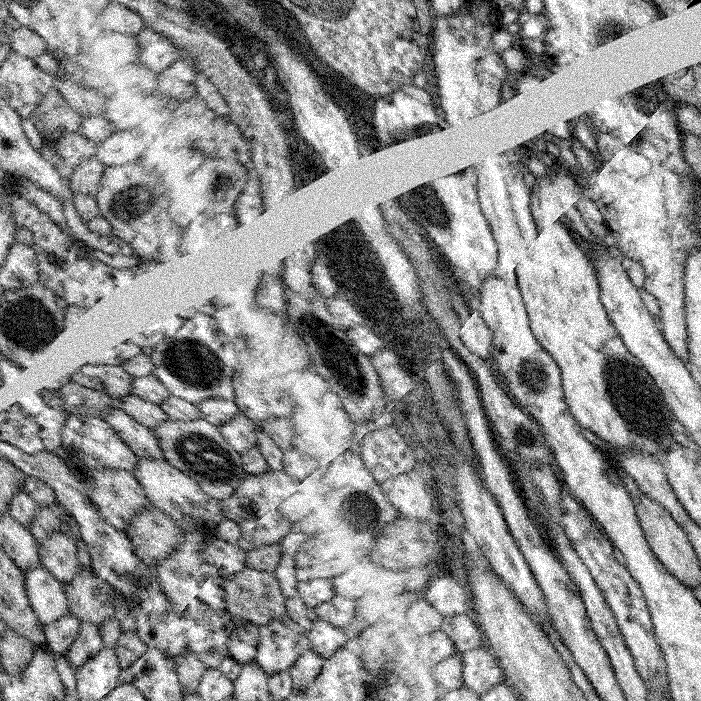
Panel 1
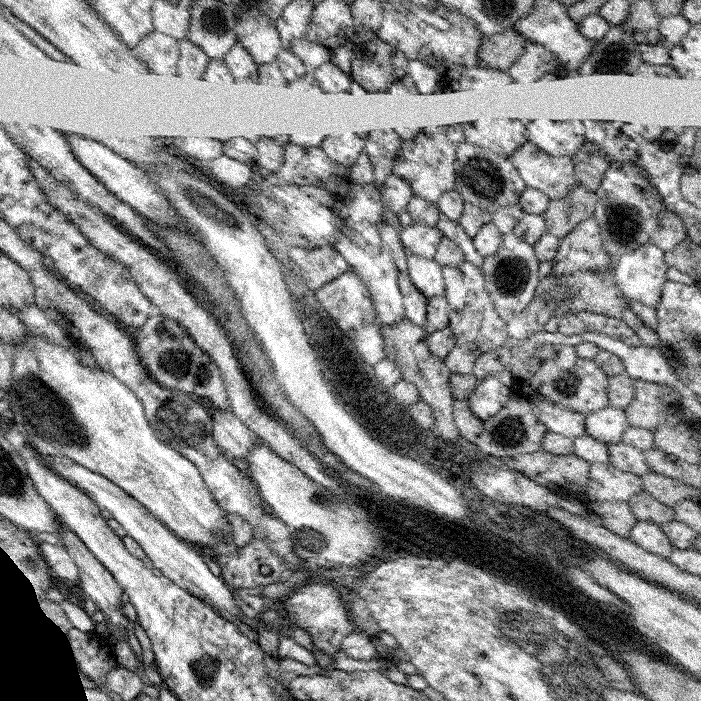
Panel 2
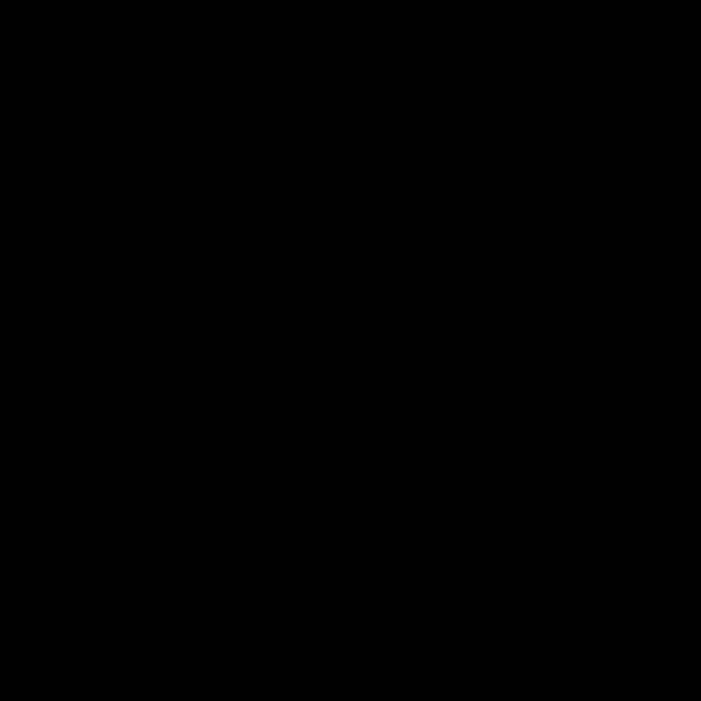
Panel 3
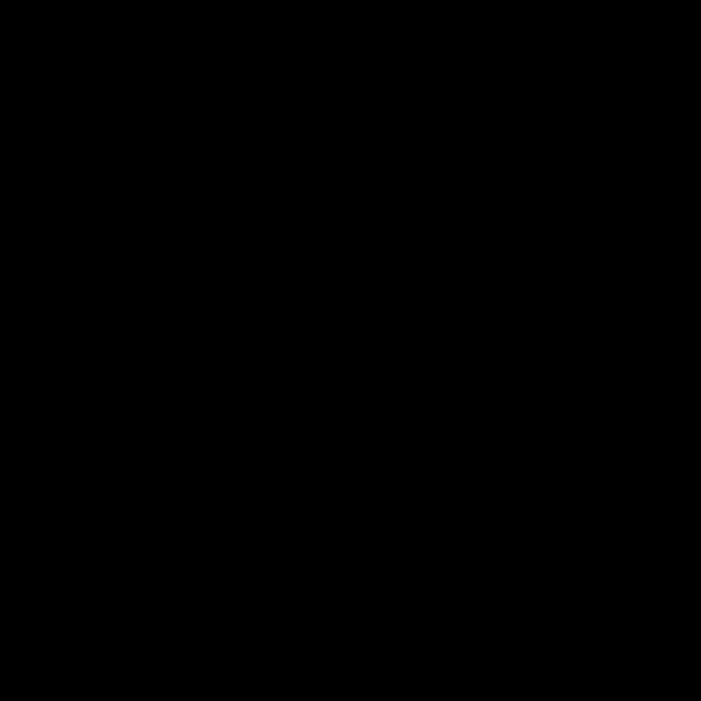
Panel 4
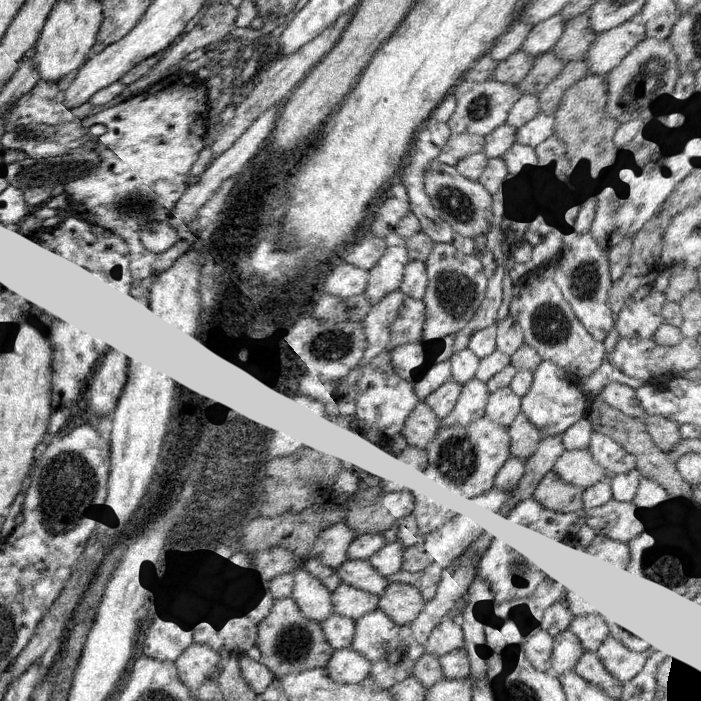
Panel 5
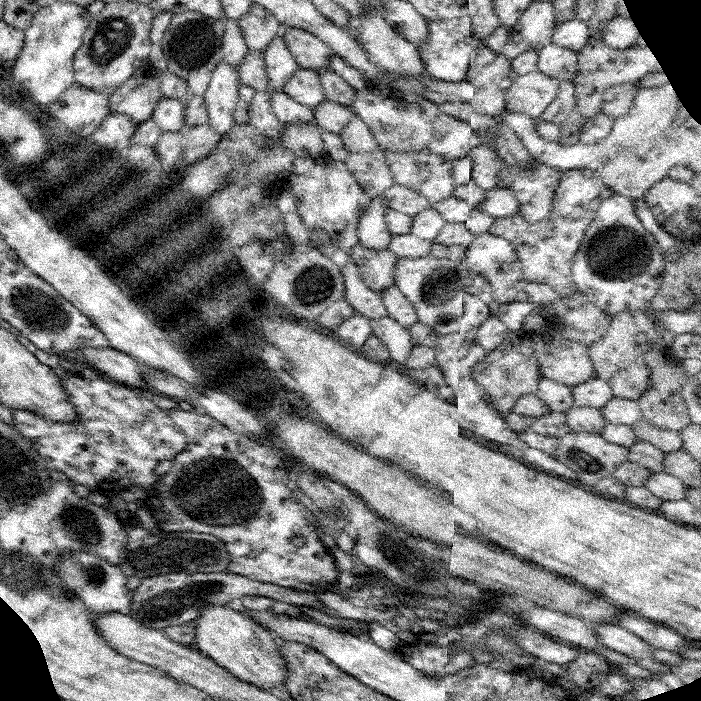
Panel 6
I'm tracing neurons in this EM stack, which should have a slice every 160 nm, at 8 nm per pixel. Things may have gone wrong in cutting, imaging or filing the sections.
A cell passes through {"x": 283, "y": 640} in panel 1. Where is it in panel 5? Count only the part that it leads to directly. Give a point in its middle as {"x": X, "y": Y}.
{"x": 351, "y": 603}

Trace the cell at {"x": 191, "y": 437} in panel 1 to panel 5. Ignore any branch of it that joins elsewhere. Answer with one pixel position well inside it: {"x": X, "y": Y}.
{"x": 503, "y": 407}

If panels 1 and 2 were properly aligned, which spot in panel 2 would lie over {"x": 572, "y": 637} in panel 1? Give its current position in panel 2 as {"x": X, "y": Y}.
{"x": 81, "y": 172}

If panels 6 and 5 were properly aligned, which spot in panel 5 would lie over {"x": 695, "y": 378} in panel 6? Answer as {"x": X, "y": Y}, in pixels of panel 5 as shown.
{"x": 624, "y": 118}

